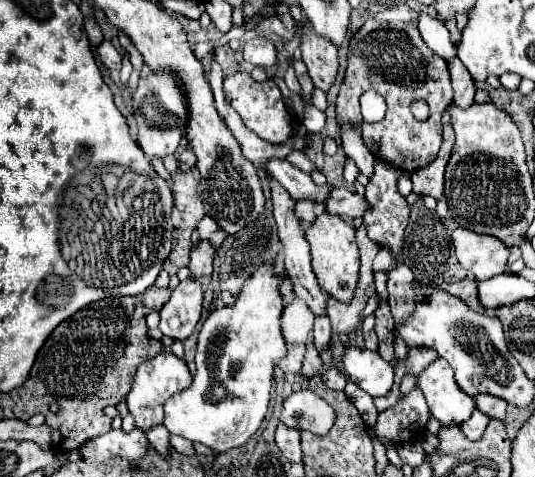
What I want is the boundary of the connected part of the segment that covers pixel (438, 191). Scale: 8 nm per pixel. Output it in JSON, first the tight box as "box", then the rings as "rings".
{"box":[412,114,454,200],"rings":[[[448,114],[442,116],[442,126],[444,126],[444,142],[436,160],[412,174],[412,182],[414,182],[412,192],[418,196],[434,196],[436,200],[444,196],[444,170],[454,146],[454,132],[452,132]]]}

